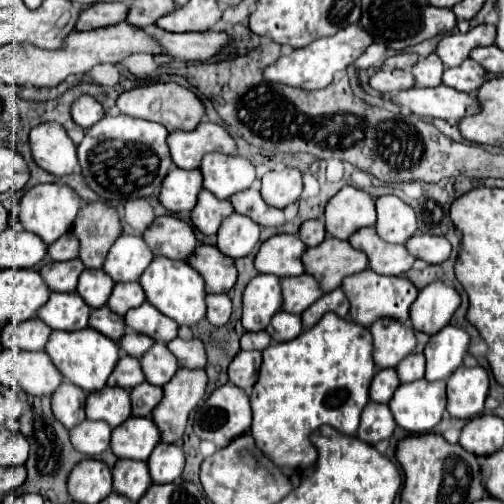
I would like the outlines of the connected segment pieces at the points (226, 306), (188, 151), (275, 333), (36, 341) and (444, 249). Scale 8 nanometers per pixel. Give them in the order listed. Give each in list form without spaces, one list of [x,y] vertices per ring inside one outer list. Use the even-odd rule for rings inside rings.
[[[208,295],[206,297],[206,319],[212,323],[212,325],[226,325],[230,315],[232,315],[232,303],[230,303],[230,297],[228,295]]]
[[[200,123],[194,131],[174,131],[168,135],[172,161],[180,169],[198,169],[206,153],[218,151],[226,155],[236,153],[236,141],[228,131],[216,123]]]
[[[278,311],[272,317],[272,323],[266,327],[266,331],[274,341],[292,341],[302,333],[302,319],[292,313]]]
[[[38,317],[34,319],[28,319],[24,323],[18,323],[14,325],[14,337],[16,337],[16,343],[20,349],[24,351],[42,351],[50,339],[50,333],[52,329],[40,321]]]
[[[420,233],[414,235],[412,239],[408,239],[406,243],[408,251],[418,257],[424,259],[426,263],[444,263],[450,257],[450,241],[444,235],[428,235],[428,233]]]

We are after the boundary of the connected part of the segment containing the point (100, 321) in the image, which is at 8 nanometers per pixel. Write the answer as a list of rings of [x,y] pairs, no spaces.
[[[100,307],[100,309],[92,309],[90,313],[90,323],[92,329],[104,333],[106,337],[110,337],[112,341],[120,341],[126,333],[126,323],[122,315],[116,315],[114,311],[110,311],[108,307]]]

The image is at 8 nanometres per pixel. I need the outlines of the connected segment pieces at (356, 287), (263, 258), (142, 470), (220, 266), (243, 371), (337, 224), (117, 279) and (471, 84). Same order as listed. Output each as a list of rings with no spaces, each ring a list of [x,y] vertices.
[[[364,269],[356,275],[348,275],[342,281],[342,289],[350,299],[350,317],[364,327],[370,327],[376,319],[384,319],[384,317],[406,323],[410,305],[418,295],[418,289],[406,277],[384,277],[374,273],[372,269]]]
[[[286,233],[274,235],[262,243],[254,265],[260,273],[272,273],[280,277],[302,275],[304,251],[306,251],[306,245],[300,241],[298,235],[286,235]]]
[[[118,459],[114,469],[112,469],[112,477],[114,477],[114,489],[118,493],[126,495],[128,499],[132,499],[134,503],[152,485],[152,477],[148,473],[148,463],[146,461]]]
[[[198,245],[188,257],[188,263],[204,277],[206,293],[228,293],[238,279],[234,259],[224,255],[218,247]]]
[[[240,351],[234,357],[234,361],[230,363],[228,375],[230,375],[230,381],[234,385],[238,385],[246,393],[250,393],[252,387],[254,387],[254,383],[256,383],[256,379],[258,379],[256,363],[254,363],[254,353],[252,351]]]
[[[342,187],[326,205],[326,231],[348,241],[352,233],[376,223],[374,197],[356,187]]]
[[[120,235],[108,251],[104,271],[114,283],[138,281],[142,271],[152,263],[154,255],[148,243],[136,235]]]
[[[466,59],[462,65],[444,69],[442,83],[464,93],[474,93],[484,83],[484,67],[480,63],[474,63],[472,59]]]

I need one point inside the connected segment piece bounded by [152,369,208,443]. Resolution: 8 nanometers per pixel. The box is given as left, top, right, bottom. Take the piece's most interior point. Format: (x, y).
(181, 394)

